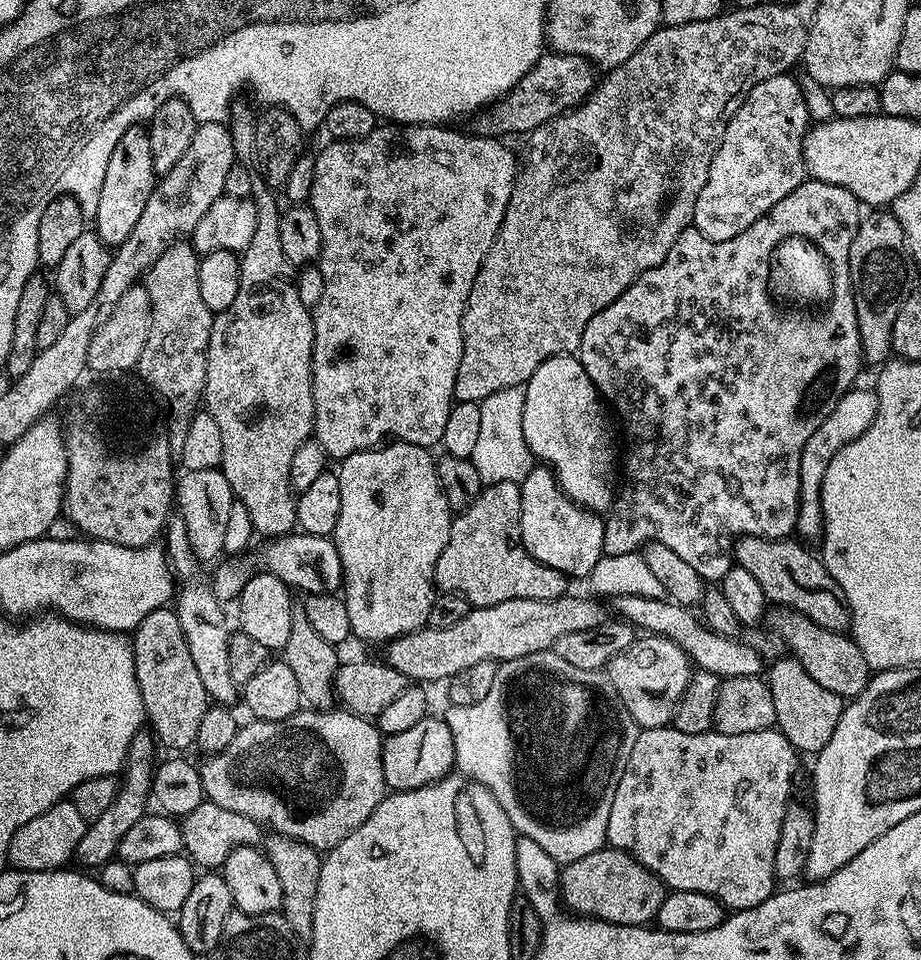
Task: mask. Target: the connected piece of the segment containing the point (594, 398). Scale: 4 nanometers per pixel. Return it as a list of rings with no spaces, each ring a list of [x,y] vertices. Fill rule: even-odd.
[[[575,355],[555,356],[542,362],[542,366],[534,370],[523,389],[522,434],[526,434],[528,449],[533,457],[556,473],[561,490],[574,503],[579,504],[581,508],[587,508],[590,512],[607,513],[618,495],[618,452],[616,456],[616,436],[612,433],[611,422],[608,421],[609,409],[594,382],[590,382],[590,374],[586,374]]]

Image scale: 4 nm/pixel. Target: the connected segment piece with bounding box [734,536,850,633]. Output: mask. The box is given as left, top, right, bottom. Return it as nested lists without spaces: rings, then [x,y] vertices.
[[[741,536],[734,544],[734,560],[762,585],[762,594],[766,594],[769,605],[781,604],[781,609],[802,614],[826,630],[847,633],[850,628],[848,603],[838,582],[830,578],[823,559],[808,548],[811,547],[796,538],[771,540],[761,536]]]

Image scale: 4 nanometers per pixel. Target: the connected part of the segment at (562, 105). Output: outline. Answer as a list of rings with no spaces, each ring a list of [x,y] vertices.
[[[549,51],[540,56],[538,62],[534,62],[534,66],[506,95],[471,117],[471,131],[478,136],[497,138],[509,138],[515,132],[531,134],[535,128],[550,122],[555,116],[584,103],[597,83],[597,69],[589,60],[584,60],[581,56],[564,56],[560,52]]]

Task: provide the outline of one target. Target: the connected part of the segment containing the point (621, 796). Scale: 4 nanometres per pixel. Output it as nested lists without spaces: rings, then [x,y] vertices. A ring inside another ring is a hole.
[[[674,726],[637,731],[634,750],[630,750],[630,758],[626,758],[626,770],[622,770],[622,778],[618,778],[618,790],[614,790],[614,803],[610,806],[608,823],[608,844],[628,852],[669,889],[677,892],[694,890],[698,894],[712,896],[728,910],[758,906],[774,891],[774,850],[778,846],[778,830],[782,830],[782,818],[793,799],[792,783],[796,780],[796,759],[796,749],[775,727],[754,730],[750,734],[722,734],[715,730],[702,734],[682,734],[682,730]]]

